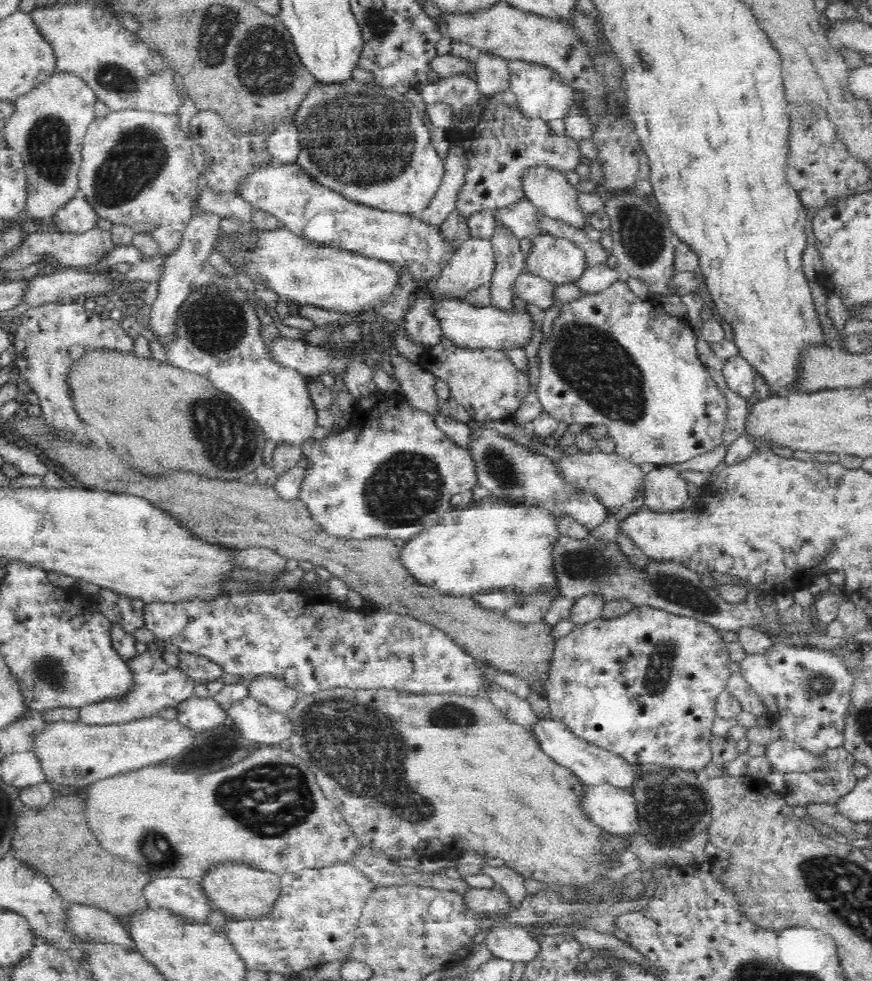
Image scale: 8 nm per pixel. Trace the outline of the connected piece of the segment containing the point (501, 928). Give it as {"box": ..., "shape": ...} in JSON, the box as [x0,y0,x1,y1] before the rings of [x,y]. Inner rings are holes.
{"box":[483,922,540,963],"shape":[[[500,922],[483,943],[496,958],[515,962],[531,963],[540,954],[540,941],[525,926]]]}

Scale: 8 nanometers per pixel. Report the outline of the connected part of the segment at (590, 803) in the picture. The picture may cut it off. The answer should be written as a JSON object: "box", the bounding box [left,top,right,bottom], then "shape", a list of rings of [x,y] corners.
{"box":[584,784,640,836],"shape":[[[602,784],[584,790],[584,811],[606,832],[624,836],[640,833],[638,801],[634,793]]]}

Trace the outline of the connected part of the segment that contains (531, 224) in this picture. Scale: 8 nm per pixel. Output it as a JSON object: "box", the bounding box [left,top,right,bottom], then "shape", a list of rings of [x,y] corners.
{"box":[496,196,546,242],"shape":[[[524,196],[508,206],[496,209],[496,224],[502,223],[519,238],[527,238],[533,242],[538,236],[546,234],[546,229],[540,225],[542,211],[536,203]]]}

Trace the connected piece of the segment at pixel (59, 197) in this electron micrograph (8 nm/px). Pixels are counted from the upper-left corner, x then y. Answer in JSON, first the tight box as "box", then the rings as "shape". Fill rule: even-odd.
{"box":[2,72,96,223],"shape":[[[62,72],[16,98],[14,114],[5,121],[2,135],[7,147],[18,153],[24,163],[29,185],[26,211],[32,218],[41,217],[51,223],[58,210],[80,193],[83,138],[94,122],[96,101],[95,92],[80,77]]]}

